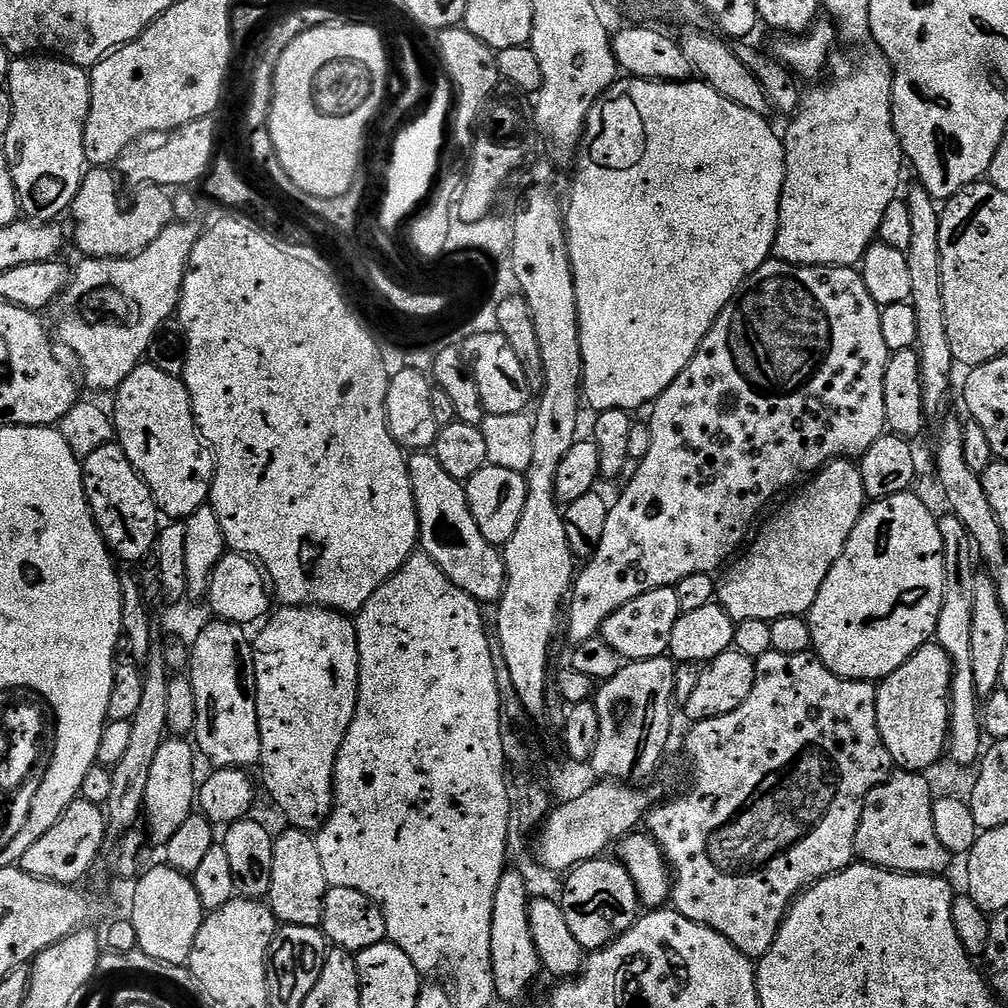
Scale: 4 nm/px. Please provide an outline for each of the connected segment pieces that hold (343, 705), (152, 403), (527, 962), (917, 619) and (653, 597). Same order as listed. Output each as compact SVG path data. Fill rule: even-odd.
M280 606L267 617L260 630L254 636L256 705L260 727L259 779L263 791L264 788L268 791L269 798L280 807L281 814L288 819L291 827L315 834L332 813L334 766L338 750L346 738L346 730L350 730L360 689L356 626L345 613L334 612L331 608Z
M142 362L136 369L131 372L124 381L120 383L120 387L115 389L116 396L116 412L114 408L114 436L120 445L120 449L126 454L126 458L130 458L130 462L134 466L134 470L140 472L140 477L146 482L146 486L150 486L152 497L156 499L156 507L160 509L165 517L171 518L176 522L187 521L188 517L194 515L196 511L205 507L209 503L212 494L212 478L216 475L216 461L203 440L200 439L199 431L196 427L196 419L192 413L192 403L190 402L190 394L188 388L179 376L171 376L170 374L162 374L162 370L158 370L153 364Z
M506 870L498 882L498 894L494 894L494 918L490 926L490 958L496 995L501 1001L522 999L531 990L536 975L541 975L542 972L540 955L534 946L528 921L530 889L525 873L520 872Z
M909 490L902 494L894 494L885 500L869 503L865 507L838 558L838 562L834 562L830 574L826 574L826 582L822 582L822 590L818 590L818 598L814 598L811 612L807 613L806 619L812 635L811 651L819 656L821 662L834 675L840 676L843 680L882 681L890 674L894 674L894 670L898 670L898 666L907 662L923 644L929 643L936 635L938 610L942 610L942 586L944 585L944 555L942 554L940 521L937 513L932 513L914 493L915 491Z
M675 587L655 588L626 602L624 606L618 606L618 610L614 610L614 614L610 614L610 618L606 618L600 627L600 636L614 646L625 661L658 658L668 652L670 634L674 634L674 622L678 622L680 613Z

